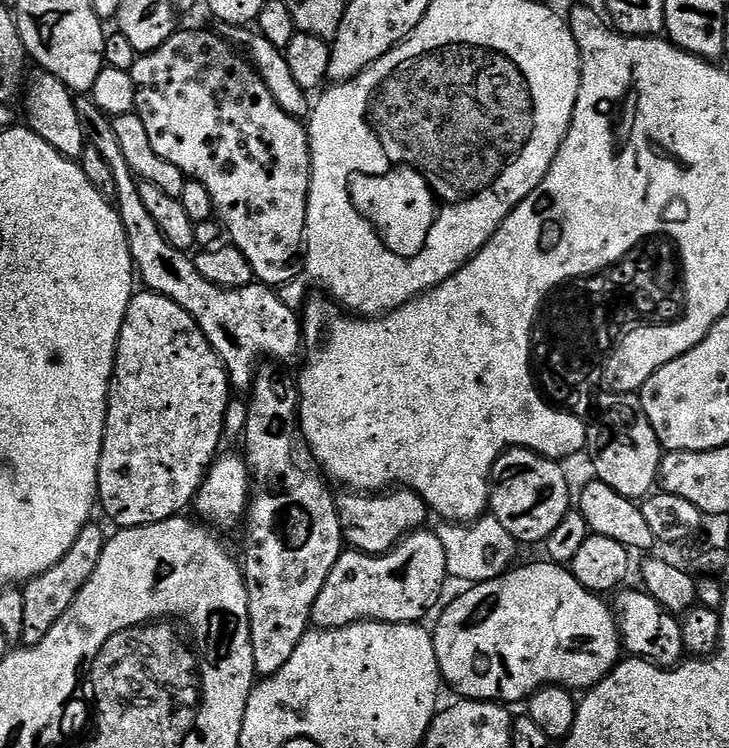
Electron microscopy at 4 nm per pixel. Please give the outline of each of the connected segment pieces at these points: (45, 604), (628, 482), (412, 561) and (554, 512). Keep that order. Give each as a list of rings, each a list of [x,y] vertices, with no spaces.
[[[89,522],[82,530],[82,534],[78,534],[78,538],[74,538],[74,546],[70,546],[70,550],[66,550],[66,554],[62,554],[59,562],[54,562],[54,566],[50,566],[50,570],[38,574],[33,580],[27,581],[23,585],[22,641],[25,645],[31,646],[42,642],[42,638],[46,638],[46,634],[50,634],[50,630],[54,630],[54,622],[58,622],[58,618],[62,618],[62,614],[66,614],[66,610],[70,610],[70,606],[74,606],[74,598],[78,598],[82,586],[86,586],[86,582],[90,582],[90,574],[94,574],[94,570],[98,570],[98,562],[102,558],[102,550],[107,541],[106,532],[103,532],[96,522]]]
[[[631,392],[603,394],[595,397],[592,424],[587,425],[587,455],[592,455],[592,468],[595,479],[618,490],[626,498],[643,501],[657,487],[660,475],[662,449],[654,434],[654,426],[642,410],[639,395]]]
[[[421,530],[404,537],[392,551],[383,556],[367,556],[361,552],[341,552],[318,602],[312,607],[312,624],[316,628],[341,628],[358,624],[362,620],[377,620],[383,624],[414,624],[440,596],[444,580],[449,579],[446,570],[446,554],[435,531]]]
[[[509,448],[496,459],[490,481],[490,512],[521,545],[547,540],[550,530],[570,511],[568,480],[559,463],[528,448]]]

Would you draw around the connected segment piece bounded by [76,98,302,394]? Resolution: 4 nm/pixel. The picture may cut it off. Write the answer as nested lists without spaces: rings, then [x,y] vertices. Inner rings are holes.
[[[90,98],[77,99],[76,109],[85,141],[91,148],[98,150],[102,158],[106,158],[106,163],[114,173],[114,207],[122,218],[135,271],[139,279],[140,276],[144,279],[143,287],[149,292],[170,298],[182,306],[190,318],[194,318],[224,364],[229,385],[235,391],[237,388],[241,394],[247,393],[261,361],[281,362],[280,360],[292,360],[295,356],[297,359],[302,352],[302,320],[297,309],[286,306],[279,291],[266,284],[253,282],[241,288],[222,288],[206,282],[206,278],[198,274],[195,259],[187,252],[179,252],[170,244],[158,230],[154,218],[150,218],[146,205],[138,194],[138,181],[132,175],[130,166],[126,166],[126,158],[114,135],[110,117],[98,110]]]

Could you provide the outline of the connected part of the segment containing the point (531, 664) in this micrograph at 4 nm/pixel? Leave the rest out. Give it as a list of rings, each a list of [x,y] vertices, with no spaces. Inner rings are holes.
[[[551,562],[544,564],[524,564],[513,567],[511,570],[502,573],[498,578],[487,580],[481,584],[474,584],[465,587],[464,593],[457,598],[453,604],[448,604],[444,608],[444,613],[440,616],[436,628],[431,629],[432,641],[434,642],[434,654],[438,654],[438,666],[443,683],[448,684],[457,693],[457,697],[465,700],[491,700],[497,704],[513,706],[512,704],[523,705],[528,697],[535,694],[539,688],[545,686],[555,686],[557,688],[567,688],[569,690],[587,690],[602,682],[612,673],[613,668],[622,659],[622,645],[620,643],[620,626],[613,609],[603,604],[601,597],[595,592],[586,590],[573,578],[571,571],[567,567]]]

